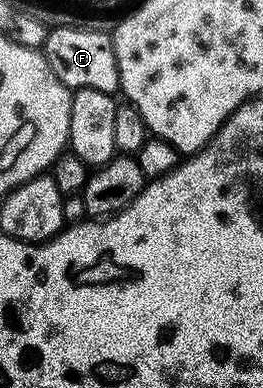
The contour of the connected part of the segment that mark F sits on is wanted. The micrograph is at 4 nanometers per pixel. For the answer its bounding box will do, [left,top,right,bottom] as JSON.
[44,27,122,96]

